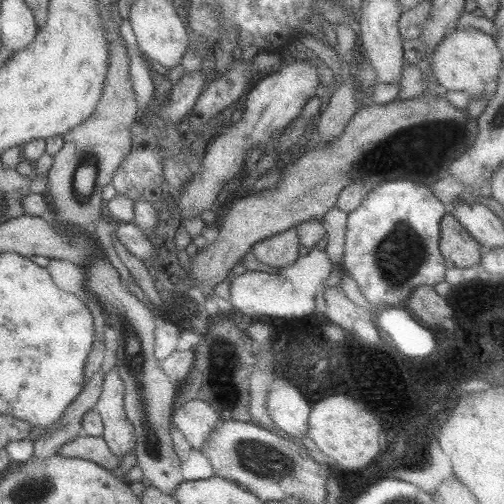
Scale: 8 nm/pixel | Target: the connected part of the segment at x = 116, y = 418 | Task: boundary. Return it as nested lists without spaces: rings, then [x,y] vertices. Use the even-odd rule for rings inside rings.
[[[116,368],[105,374],[102,392],[95,408],[103,422],[102,436],[110,451],[122,462],[136,448],[137,441],[133,424],[128,420],[125,411],[124,382]]]

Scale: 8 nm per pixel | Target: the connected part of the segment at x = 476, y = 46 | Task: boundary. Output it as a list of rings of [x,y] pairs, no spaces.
[[[476,28],[456,29],[434,48],[430,58],[431,70],[441,87],[447,90],[460,90],[473,98],[484,98],[490,101],[497,92],[500,71],[503,68],[502,53],[498,43],[491,34]]]

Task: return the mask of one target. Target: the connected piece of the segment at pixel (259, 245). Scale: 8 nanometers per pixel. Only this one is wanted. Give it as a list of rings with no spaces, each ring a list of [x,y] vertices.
[[[292,226],[280,234],[264,238],[252,246],[251,252],[262,264],[274,266],[277,270],[292,266],[300,258],[298,248],[301,244],[297,230],[298,226]]]

